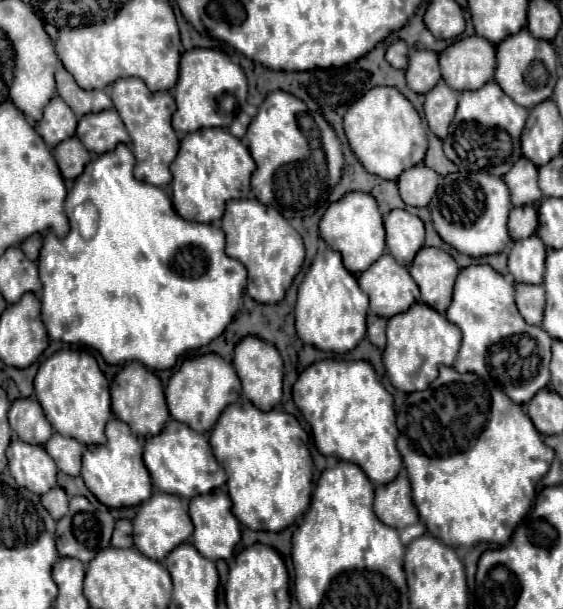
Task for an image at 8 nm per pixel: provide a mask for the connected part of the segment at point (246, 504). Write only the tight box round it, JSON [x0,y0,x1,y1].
[211,400,313,532]

